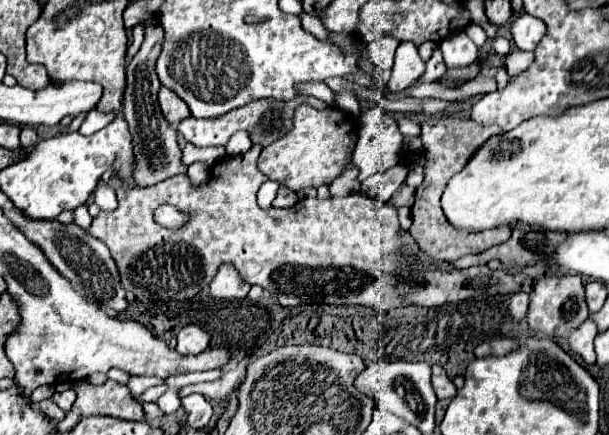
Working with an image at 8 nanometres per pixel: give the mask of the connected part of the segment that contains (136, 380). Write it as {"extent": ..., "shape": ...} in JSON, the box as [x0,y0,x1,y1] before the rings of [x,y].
{"extent":[128,377,164,399],"shape":[[[132,377],[130,381],[128,381],[128,387],[130,387],[130,391],[132,391],[132,395],[138,399],[148,387],[152,387],[152,385],[164,385],[164,381],[162,379],[152,379],[152,377]]]}

